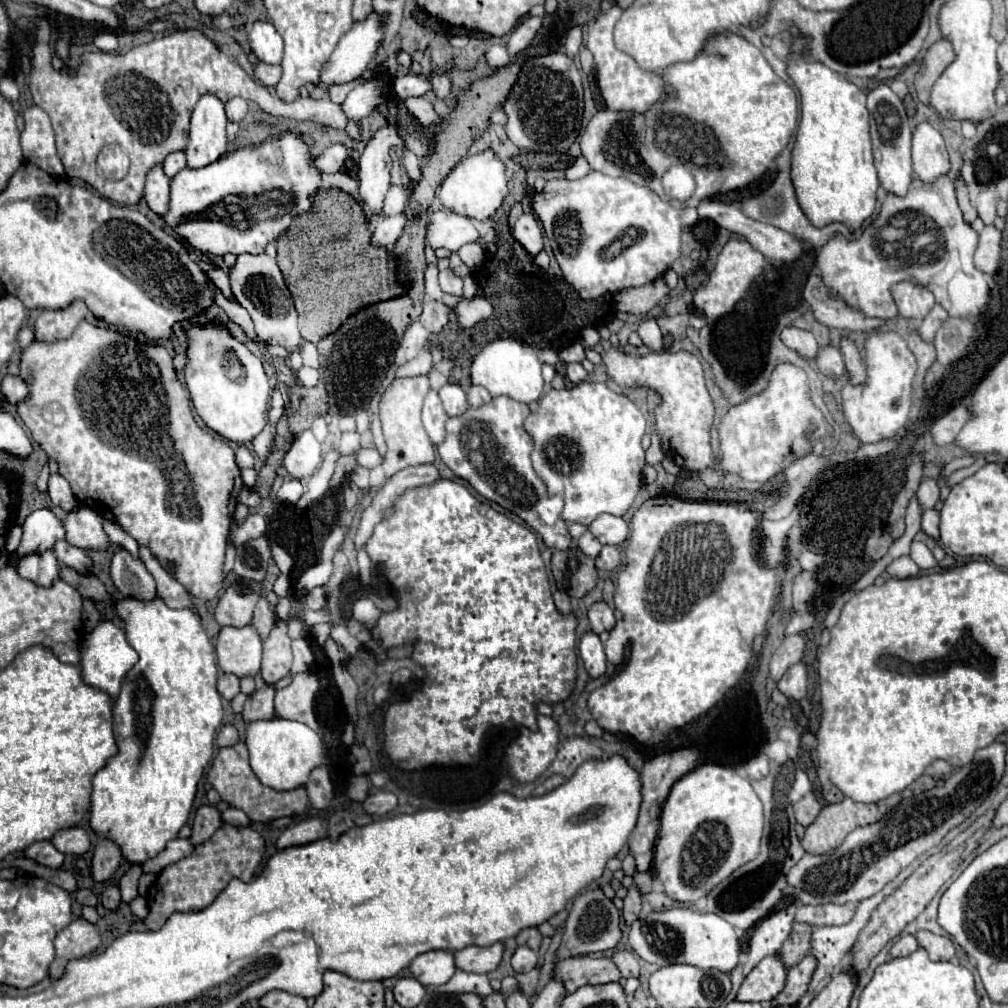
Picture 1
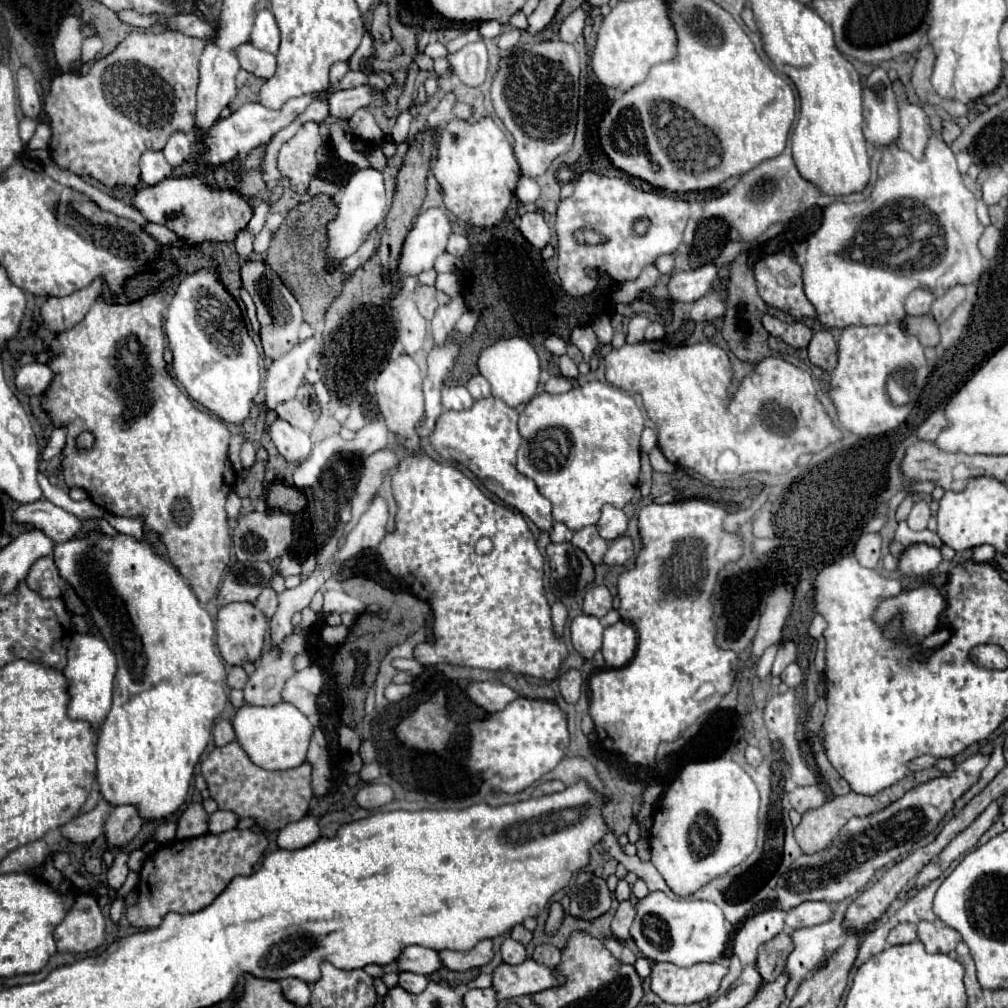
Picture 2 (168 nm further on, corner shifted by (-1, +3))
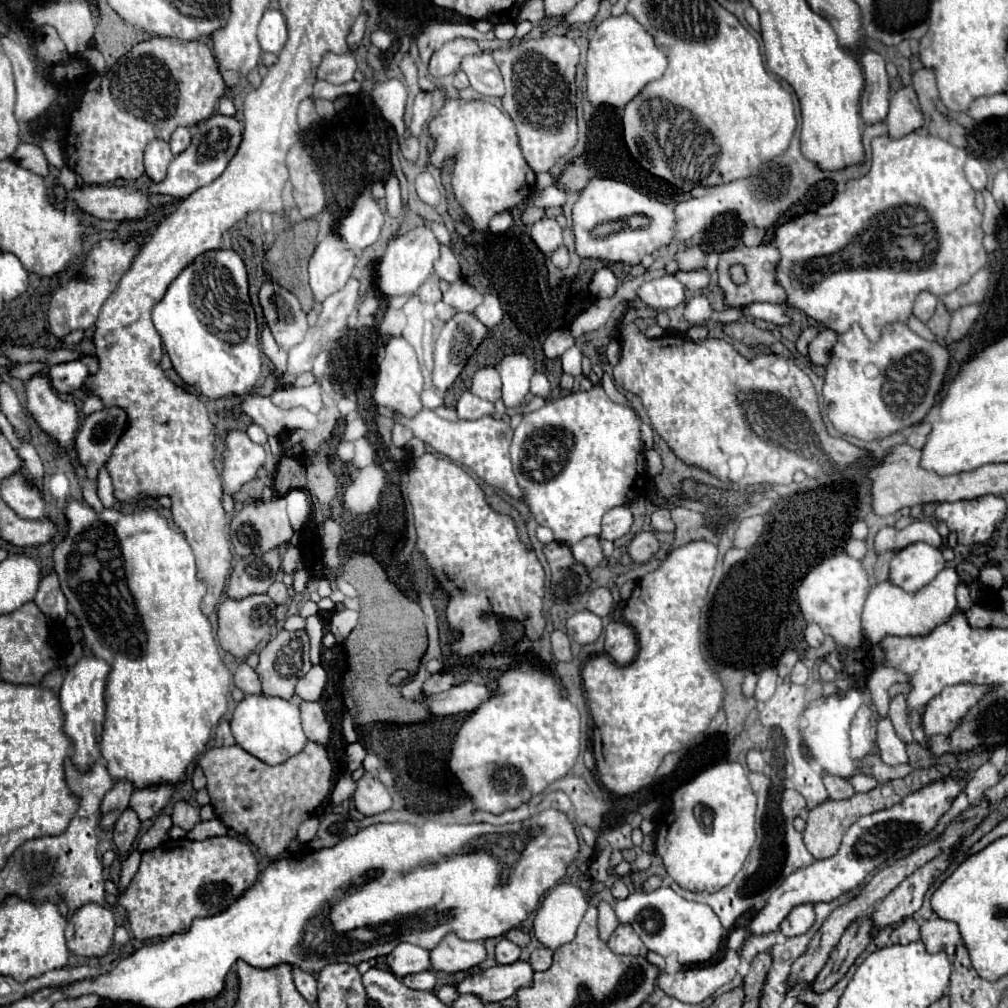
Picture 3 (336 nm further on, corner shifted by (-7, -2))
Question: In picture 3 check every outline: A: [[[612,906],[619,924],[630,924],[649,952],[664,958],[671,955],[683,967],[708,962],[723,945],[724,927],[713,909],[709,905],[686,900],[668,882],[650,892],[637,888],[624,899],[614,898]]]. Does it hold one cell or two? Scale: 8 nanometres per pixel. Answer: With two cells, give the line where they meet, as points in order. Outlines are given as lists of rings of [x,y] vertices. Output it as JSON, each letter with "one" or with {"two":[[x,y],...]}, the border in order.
{"A":"one"}

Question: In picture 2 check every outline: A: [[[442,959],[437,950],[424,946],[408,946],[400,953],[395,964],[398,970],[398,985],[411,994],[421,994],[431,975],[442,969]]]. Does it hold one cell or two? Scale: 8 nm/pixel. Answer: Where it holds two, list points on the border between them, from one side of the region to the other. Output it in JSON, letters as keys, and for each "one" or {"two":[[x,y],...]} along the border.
{"A":{"two":[[398,971],[420,973],[429,978]]}}

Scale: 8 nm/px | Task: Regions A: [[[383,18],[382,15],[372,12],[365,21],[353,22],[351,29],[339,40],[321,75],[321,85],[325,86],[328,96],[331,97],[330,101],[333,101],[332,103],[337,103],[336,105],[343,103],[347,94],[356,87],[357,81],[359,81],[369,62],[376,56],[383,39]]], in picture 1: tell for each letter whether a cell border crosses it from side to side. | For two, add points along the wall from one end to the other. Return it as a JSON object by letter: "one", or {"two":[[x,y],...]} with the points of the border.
{"A":{"two":[[356,82],[349,81],[324,85]]}}

